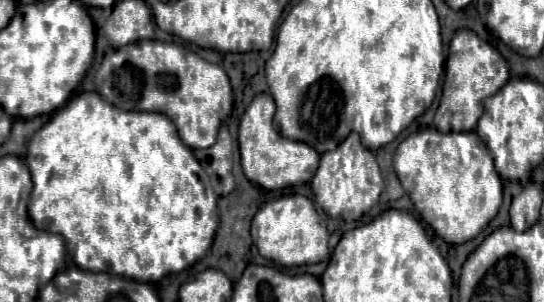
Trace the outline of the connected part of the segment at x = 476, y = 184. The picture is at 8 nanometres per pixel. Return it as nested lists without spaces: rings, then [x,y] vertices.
[[[424,127],[424,130],[410,134],[396,148],[394,170],[396,170],[404,190],[410,194],[410,200],[412,200],[414,208],[418,210],[418,214],[448,244],[462,244],[462,242],[468,242],[474,236],[478,236],[482,232],[482,228],[498,214],[498,208],[502,204],[502,180],[500,180],[498,172],[494,170],[488,146],[474,132],[442,134],[436,128]]]

